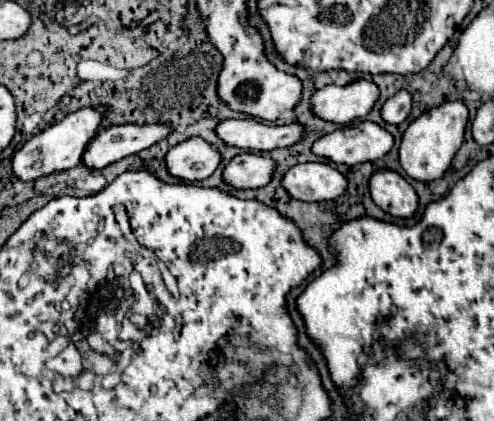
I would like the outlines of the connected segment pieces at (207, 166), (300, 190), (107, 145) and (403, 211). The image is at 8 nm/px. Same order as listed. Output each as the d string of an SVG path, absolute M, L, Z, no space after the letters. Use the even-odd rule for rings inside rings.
M190 137L172 147L166 155L168 171L184 181L202 181L210 177L220 161L220 151L202 137Z
M300 163L284 175L282 185L300 201L332 201L346 193L348 179L326 163Z
M124 123L124 125L112 125L104 129L92 143L90 149L86 149L86 157L82 159L84 165L104 169L106 165L140 153L158 141L166 139L172 133L170 123Z
M376 171L370 179L374 203L394 217L408 219L418 209L418 195L412 185L396 171Z

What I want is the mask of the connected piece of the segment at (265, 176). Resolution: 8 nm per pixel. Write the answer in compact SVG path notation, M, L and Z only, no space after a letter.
M242 153L226 165L224 179L238 189L258 189L270 183L274 171L274 159L256 153Z

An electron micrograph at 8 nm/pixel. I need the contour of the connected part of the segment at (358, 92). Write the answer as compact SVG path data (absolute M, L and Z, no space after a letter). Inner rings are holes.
M358 79L344 87L340 85L326 85L318 89L312 97L312 111L332 123L348 125L354 119L366 117L374 103L380 97L380 89L376 83Z

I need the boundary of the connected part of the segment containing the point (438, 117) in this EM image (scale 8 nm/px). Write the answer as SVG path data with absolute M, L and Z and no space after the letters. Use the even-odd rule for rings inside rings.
M462 101L442 103L430 113L424 113L406 129L400 143L400 165L408 173L408 177L416 181L434 181L440 179L452 165L456 151L464 141L464 131L468 123L468 109Z

